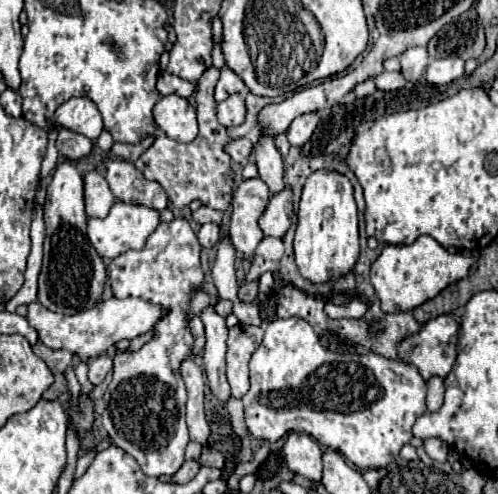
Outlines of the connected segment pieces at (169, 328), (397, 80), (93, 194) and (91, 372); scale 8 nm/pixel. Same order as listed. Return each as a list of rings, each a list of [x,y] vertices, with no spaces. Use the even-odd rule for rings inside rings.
[[[174,218],[172,222],[160,222],[158,228],[146,240],[144,250],[126,252],[112,260],[112,272],[108,268],[112,292],[116,298],[140,296],[152,304],[158,304],[166,310],[166,314],[154,324],[154,334],[148,344],[138,352],[122,352],[114,356],[114,380],[110,382],[104,404],[106,410],[102,414],[102,424],[110,434],[112,442],[134,456],[138,466],[148,476],[176,474],[184,464],[184,450],[188,444],[188,428],[186,428],[186,386],[180,376],[180,364],[192,356],[194,338],[190,332],[190,296],[204,282],[204,272],[200,266],[200,242],[184,218]]]
[[[382,72],[380,76],[374,78],[374,84],[376,84],[382,92],[390,92],[403,88],[406,80],[401,72]]]
[[[98,170],[84,172],[84,200],[88,218],[106,218],[110,206],[116,202],[106,178]]]
[[[102,354],[102,356],[98,356],[98,358],[88,360],[88,380],[90,380],[94,386],[100,384],[100,382],[106,378],[106,374],[108,374],[110,368],[112,368],[112,358],[110,358],[108,354]]]

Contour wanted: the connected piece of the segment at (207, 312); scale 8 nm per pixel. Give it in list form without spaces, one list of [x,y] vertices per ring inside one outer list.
[[[210,302],[200,314],[206,326],[206,346],[204,346],[204,370],[208,376],[208,384],[212,394],[224,404],[230,398],[230,386],[226,380],[226,338],[228,326],[226,318],[222,318],[214,310],[214,302]]]

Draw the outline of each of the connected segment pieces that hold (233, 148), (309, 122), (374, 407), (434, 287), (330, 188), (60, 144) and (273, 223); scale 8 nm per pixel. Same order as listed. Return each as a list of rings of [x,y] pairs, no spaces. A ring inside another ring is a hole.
[[[236,138],[236,140],[230,140],[226,146],[224,146],[226,154],[232,158],[232,164],[248,164],[252,152],[254,152],[254,144],[248,140],[248,138]]]
[[[320,112],[302,114],[302,116],[294,118],[292,124],[290,124],[290,128],[288,128],[288,132],[286,132],[290,144],[298,146],[298,148],[304,146],[310,140],[310,136],[312,136],[314,128],[318,126],[318,122],[320,122]]]
[[[274,318],[272,322],[266,324],[264,340],[258,346],[258,350],[252,354],[252,360],[250,360],[250,390],[242,398],[242,402],[244,402],[244,410],[246,410],[246,426],[248,426],[248,430],[254,438],[266,440],[266,442],[276,442],[276,440],[284,438],[288,432],[306,432],[314,440],[318,440],[320,444],[340,452],[358,470],[372,470],[372,468],[378,470],[378,468],[386,468],[400,454],[400,448],[410,442],[414,422],[426,412],[426,390],[422,390],[422,376],[420,376],[420,372],[414,364],[406,364],[402,360],[388,360],[388,358],[384,358],[380,354],[374,354],[374,352],[368,352],[368,354],[336,354],[336,352],[332,352],[332,350],[328,350],[320,344],[318,334],[312,330],[312,326],[306,320],[302,320],[302,318],[286,318],[286,320]]]
[[[420,236],[410,246],[386,246],[372,264],[370,280],[386,312],[406,312],[438,296],[448,284],[464,278],[476,258],[448,254],[434,238]]]
[[[336,170],[312,172],[302,190],[294,238],[300,274],[310,282],[328,282],[350,272],[358,260],[358,252],[358,210],[352,182]]]
[[[60,128],[58,140],[56,140],[56,148],[66,160],[76,162],[80,158],[86,158],[92,152],[92,142],[82,134],[76,134],[72,130]]]
[[[286,186],[284,190],[270,196],[270,204],[260,218],[260,228],[262,228],[264,236],[282,238],[292,224],[292,216],[294,216],[292,190],[290,190],[290,186]]]

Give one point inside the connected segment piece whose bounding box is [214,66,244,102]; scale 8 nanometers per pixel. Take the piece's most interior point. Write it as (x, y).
(229, 83)

